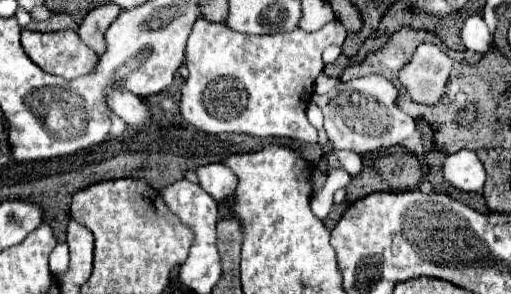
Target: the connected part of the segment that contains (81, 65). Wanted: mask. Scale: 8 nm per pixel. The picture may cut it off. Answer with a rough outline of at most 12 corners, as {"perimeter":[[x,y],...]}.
{"perimeter":[[22,30],[22,48],[44,72],[90,74],[100,56],[76,30]]}

